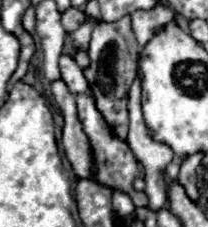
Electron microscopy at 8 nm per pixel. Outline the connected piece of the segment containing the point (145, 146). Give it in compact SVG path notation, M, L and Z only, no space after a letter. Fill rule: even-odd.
M135 79L129 91L129 137L127 143L133 149L135 157L145 167L145 195L149 199L147 209L159 211L167 203L167 181L165 167L173 159L173 153L165 149L165 145L157 145L153 137L149 137L143 121L141 105L141 81Z

